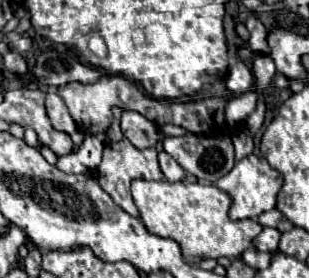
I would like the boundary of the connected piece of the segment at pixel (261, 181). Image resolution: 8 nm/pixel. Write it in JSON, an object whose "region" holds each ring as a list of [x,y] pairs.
{"region":[[[255,153],[237,161],[235,167],[215,183],[215,187],[227,191],[233,199],[233,205],[229,209],[231,219],[257,219],[261,213],[275,209],[275,201],[281,185],[283,185],[283,175],[279,175],[279,171],[275,171],[267,163],[267,159],[263,159],[263,155],[255,155]]]}

